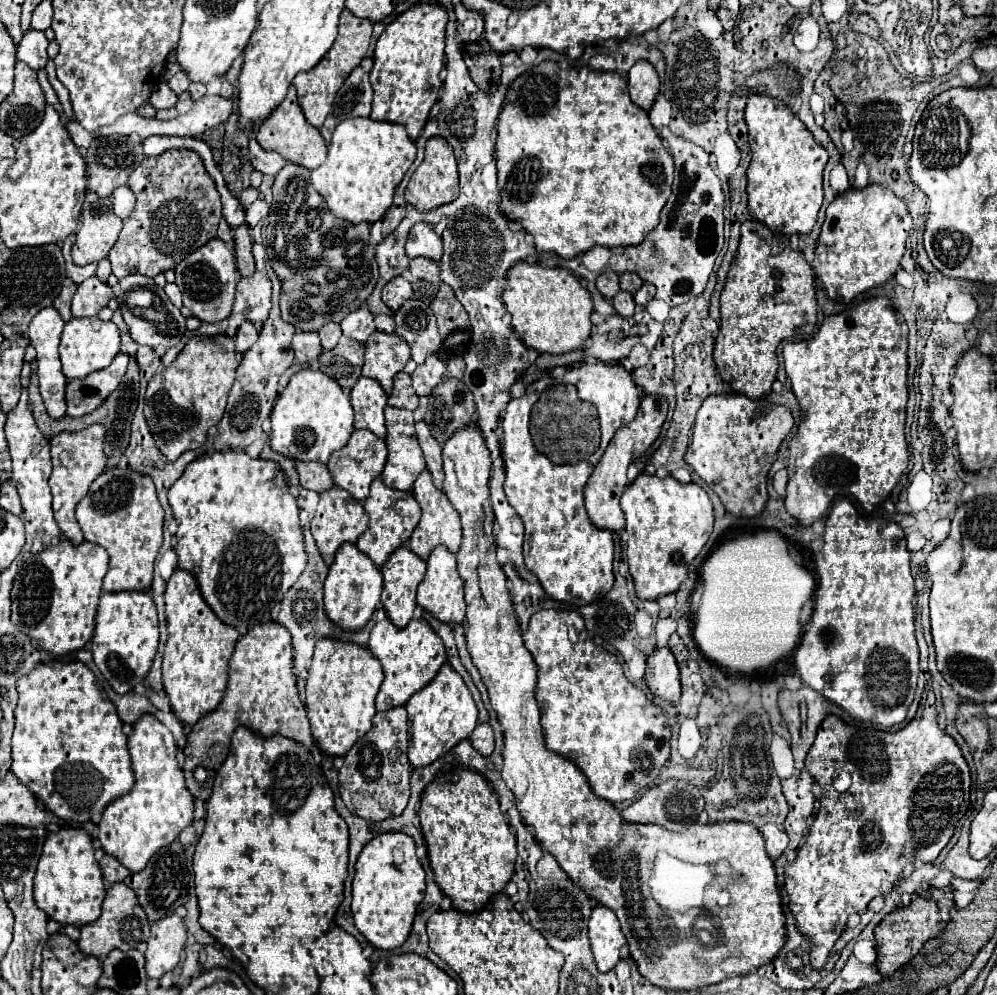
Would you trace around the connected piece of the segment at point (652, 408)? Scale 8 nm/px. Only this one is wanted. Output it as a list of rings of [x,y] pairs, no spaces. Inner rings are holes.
[[[657,392],[653,394],[643,394],[641,398],[641,406],[639,406],[639,412],[635,416],[635,420],[631,420],[631,424],[619,428],[619,432],[615,432],[607,452],[601,456],[599,464],[595,466],[587,486],[585,486],[585,508],[587,508],[587,514],[591,518],[591,522],[597,526],[597,528],[607,528],[611,532],[621,532],[625,528],[625,514],[619,506],[619,500],[621,500],[621,494],[627,486],[627,478],[625,478],[625,472],[629,468],[629,464],[633,460],[637,460],[653,442],[655,438],[659,436],[661,432],[661,426],[667,418],[667,400],[663,400],[663,396],[657,396]]]

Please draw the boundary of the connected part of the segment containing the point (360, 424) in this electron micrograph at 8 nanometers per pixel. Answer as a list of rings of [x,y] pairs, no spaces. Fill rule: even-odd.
[[[361,376],[351,390],[351,406],[355,410],[355,428],[371,430],[375,436],[385,440],[385,418],[383,410],[387,406],[387,396],[379,388],[377,380]]]

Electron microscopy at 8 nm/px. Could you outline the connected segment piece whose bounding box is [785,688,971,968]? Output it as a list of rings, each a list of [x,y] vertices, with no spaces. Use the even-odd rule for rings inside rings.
[[[925,688],[915,718],[899,732],[881,732],[875,728],[861,730],[845,724],[837,716],[827,716],[807,754],[805,768],[821,786],[821,806],[795,862],[785,868],[785,890],[791,898],[789,908],[795,914],[799,932],[803,932],[813,944],[811,964],[813,968],[821,968],[851,914],[865,910],[875,896],[891,892],[905,866],[913,864],[917,858],[921,862],[933,862],[947,846],[957,822],[969,808],[971,774],[955,740],[937,726],[935,694],[931,688]],[[837,768],[843,768],[853,776],[853,784],[845,792],[833,788],[833,774]]]

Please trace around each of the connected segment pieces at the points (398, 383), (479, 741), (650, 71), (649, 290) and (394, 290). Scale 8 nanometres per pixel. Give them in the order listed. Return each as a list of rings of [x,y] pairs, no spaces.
[[[399,372],[395,376],[395,386],[389,396],[389,406],[393,408],[405,408],[405,410],[415,410],[419,404],[419,398],[415,390],[411,388],[411,378],[405,372]]]
[[[479,724],[471,734],[471,744],[481,756],[491,756],[493,752],[493,730],[489,724]]]
[[[637,60],[627,74],[627,82],[631,100],[643,110],[649,110],[655,102],[655,96],[659,94],[659,76],[655,68],[647,60]]]
[[[643,284],[637,292],[635,292],[635,302],[639,304],[639,306],[645,306],[649,300],[653,300],[653,296],[655,296],[655,286],[653,284]]]
[[[397,276],[397,278],[393,278],[393,280],[389,280],[385,284],[385,288],[383,288],[383,302],[393,312],[397,312],[403,306],[403,302],[407,302],[411,298],[411,294],[413,294],[411,292],[411,284],[403,276]]]

